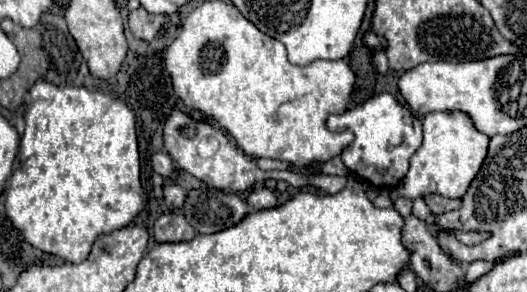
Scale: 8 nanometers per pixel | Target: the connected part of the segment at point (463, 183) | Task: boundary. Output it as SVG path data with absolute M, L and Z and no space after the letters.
M432 112L424 116L422 124L424 142L412 154L410 170L396 186L398 194L414 200L426 194L434 194L438 188L438 194L446 198L462 198L486 158L490 138L478 132L472 120L464 116L464 112Z

